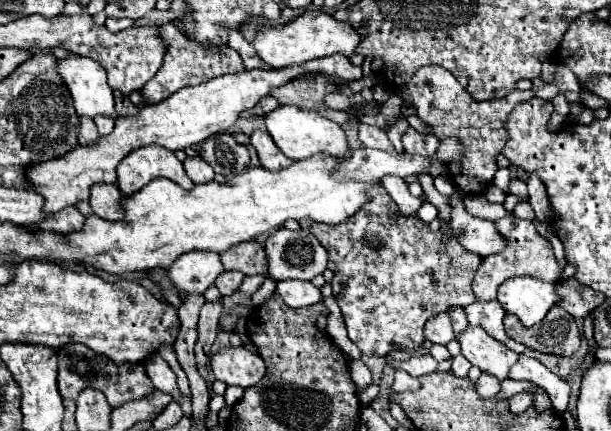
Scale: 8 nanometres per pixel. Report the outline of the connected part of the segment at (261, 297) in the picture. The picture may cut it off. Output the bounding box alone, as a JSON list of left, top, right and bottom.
[252,277,276,307]

